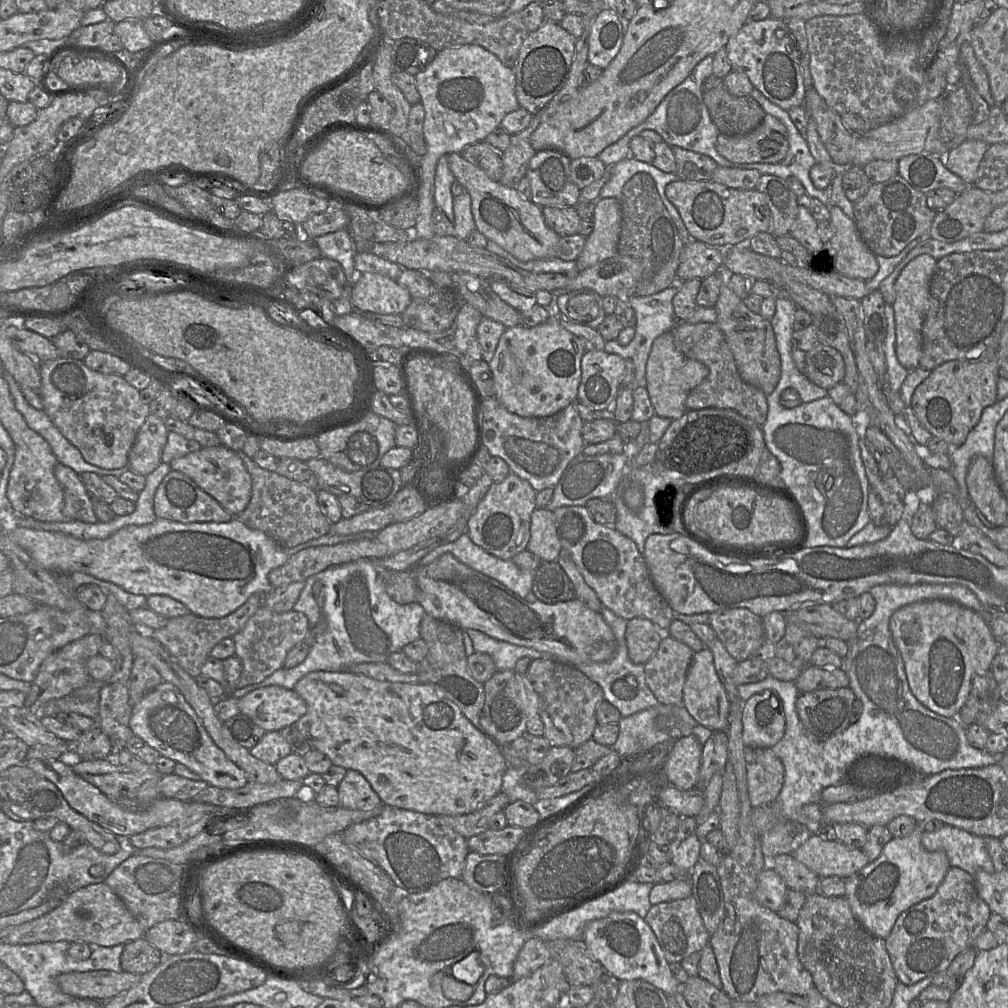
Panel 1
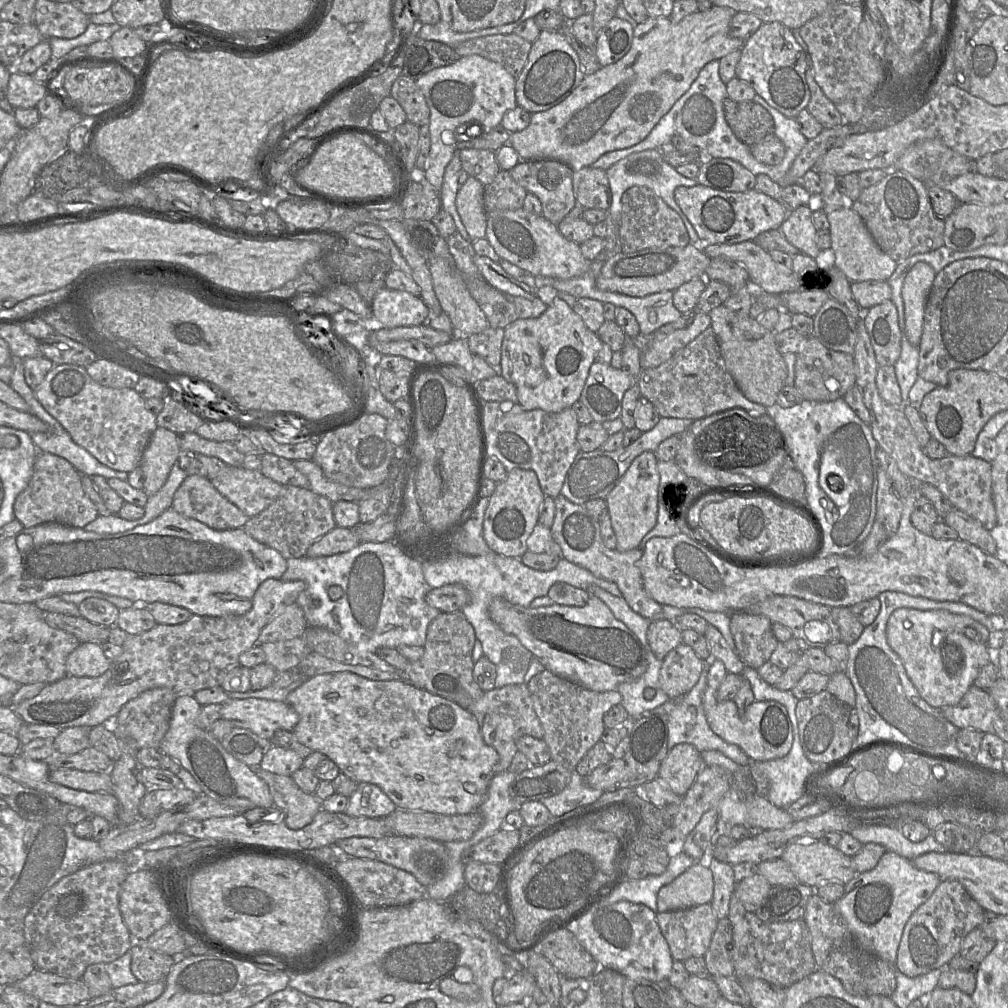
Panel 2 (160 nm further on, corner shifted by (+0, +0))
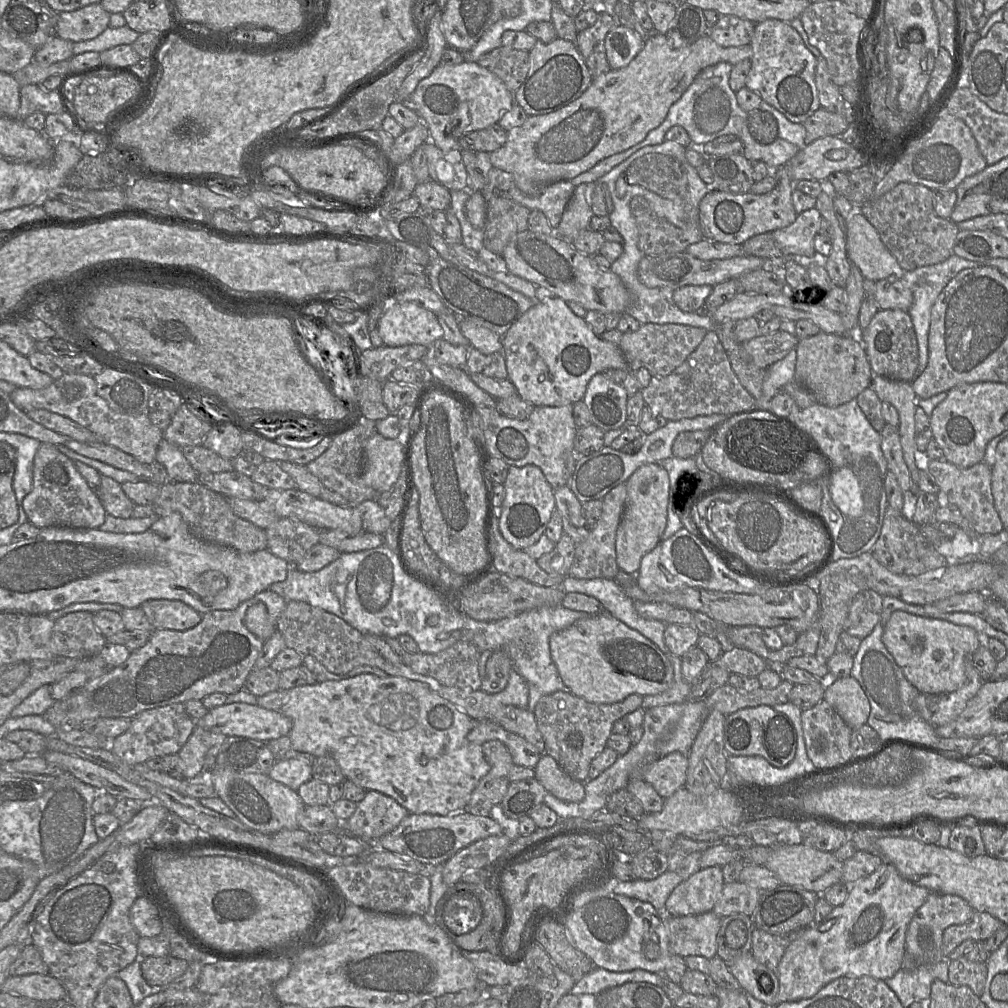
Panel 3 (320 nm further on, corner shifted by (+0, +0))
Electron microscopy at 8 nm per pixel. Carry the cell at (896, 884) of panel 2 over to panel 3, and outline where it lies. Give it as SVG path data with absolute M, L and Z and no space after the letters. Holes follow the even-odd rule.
M888 862L850 885L843 904L833 907L820 923L798 931L786 948L777 967L777 1004L811 998L839 977L893 977L902 968L909 923L929 894L926 888L901 877Z

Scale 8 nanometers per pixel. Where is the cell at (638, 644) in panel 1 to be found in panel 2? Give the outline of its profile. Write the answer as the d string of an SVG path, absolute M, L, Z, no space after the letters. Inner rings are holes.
M667 619L652 621L647 630L648 646L657 659L662 660L682 643L681 628Z

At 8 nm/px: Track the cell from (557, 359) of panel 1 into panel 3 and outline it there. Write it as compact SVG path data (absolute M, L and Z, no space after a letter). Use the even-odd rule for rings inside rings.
M554 297L534 304L501 337L508 380L535 407L560 407L583 399L590 379L606 369L629 370L618 345L595 335L566 302Z

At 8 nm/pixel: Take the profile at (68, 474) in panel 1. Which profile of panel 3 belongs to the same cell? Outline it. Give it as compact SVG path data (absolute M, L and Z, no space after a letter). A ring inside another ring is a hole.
M41 443L35 454L33 486L24 497L22 507L27 515L27 522L39 528L69 526L97 529L104 523L107 514L101 499L89 487L74 461L50 443Z

